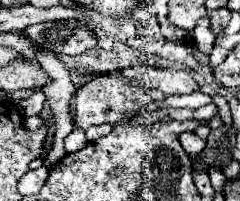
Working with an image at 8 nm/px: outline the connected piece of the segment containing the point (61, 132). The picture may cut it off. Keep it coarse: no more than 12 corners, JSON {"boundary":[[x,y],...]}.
{"boundary":[[52,52],[36,60],[50,78],[42,88],[56,126],[50,166],[66,156],[62,142],[74,130],[68,70]]}

